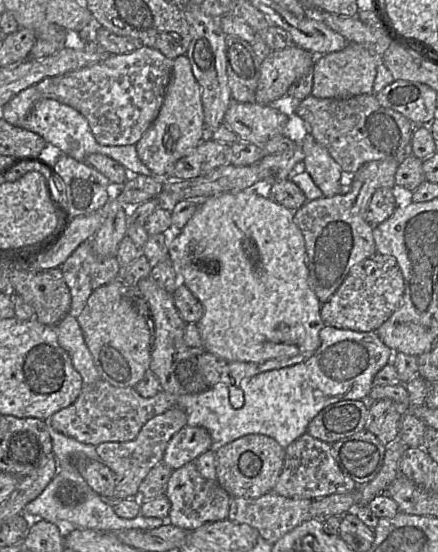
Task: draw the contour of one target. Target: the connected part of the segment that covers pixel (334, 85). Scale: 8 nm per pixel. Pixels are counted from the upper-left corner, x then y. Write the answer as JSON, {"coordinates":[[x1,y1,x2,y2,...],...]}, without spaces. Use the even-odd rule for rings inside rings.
{"coordinates":[[354,42,341,51,318,55,314,64,312,93,317,98,348,98,373,93,377,66,380,62,368,48]]}

